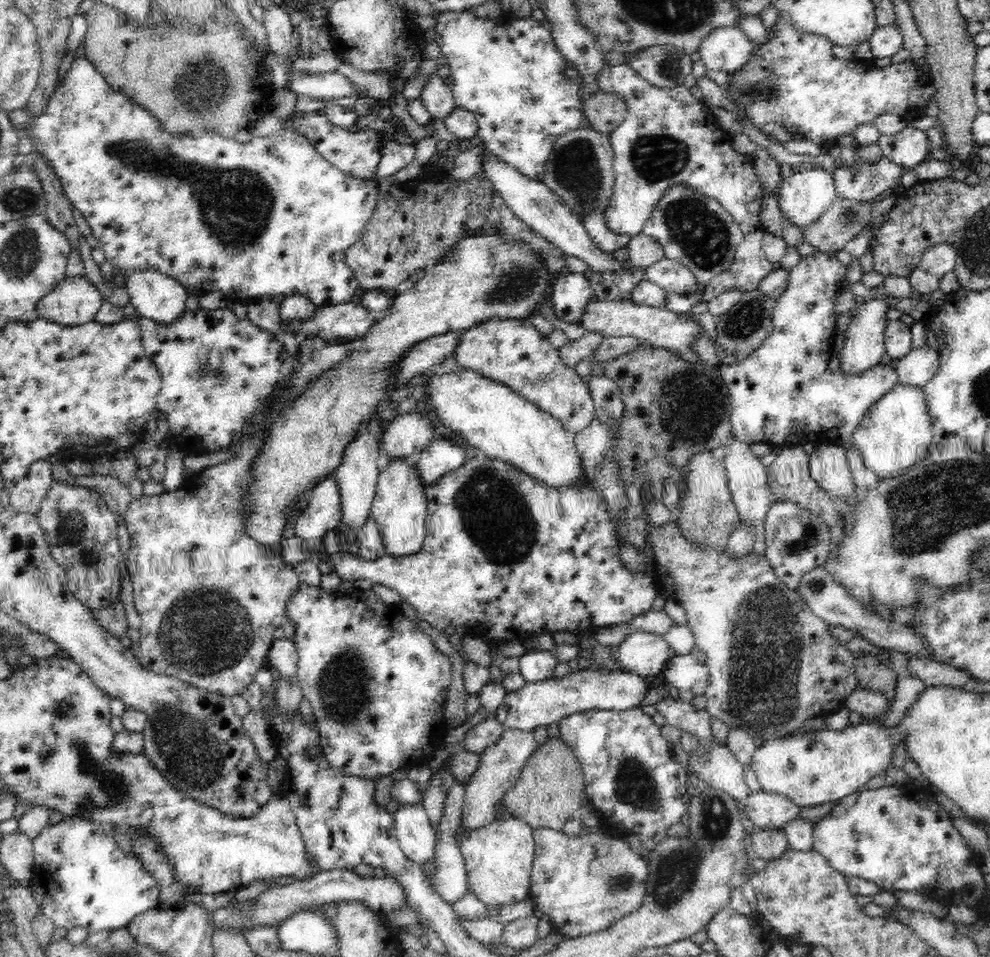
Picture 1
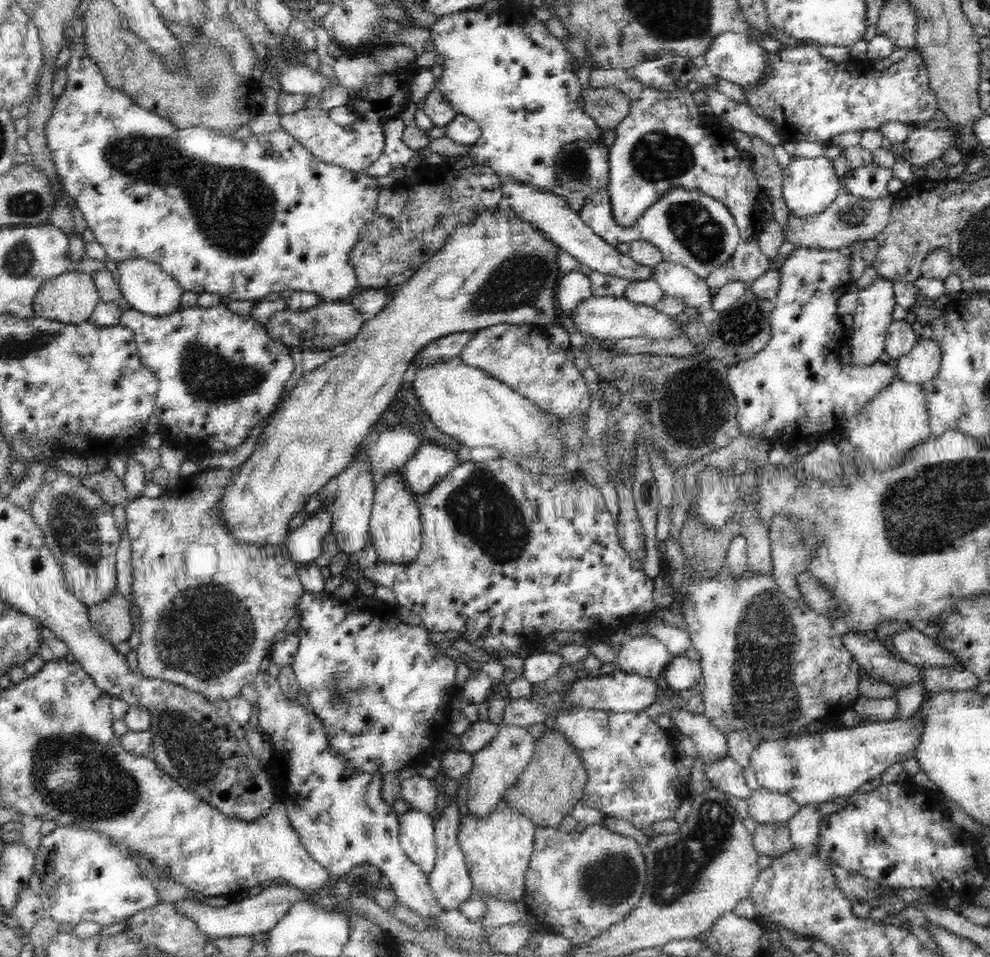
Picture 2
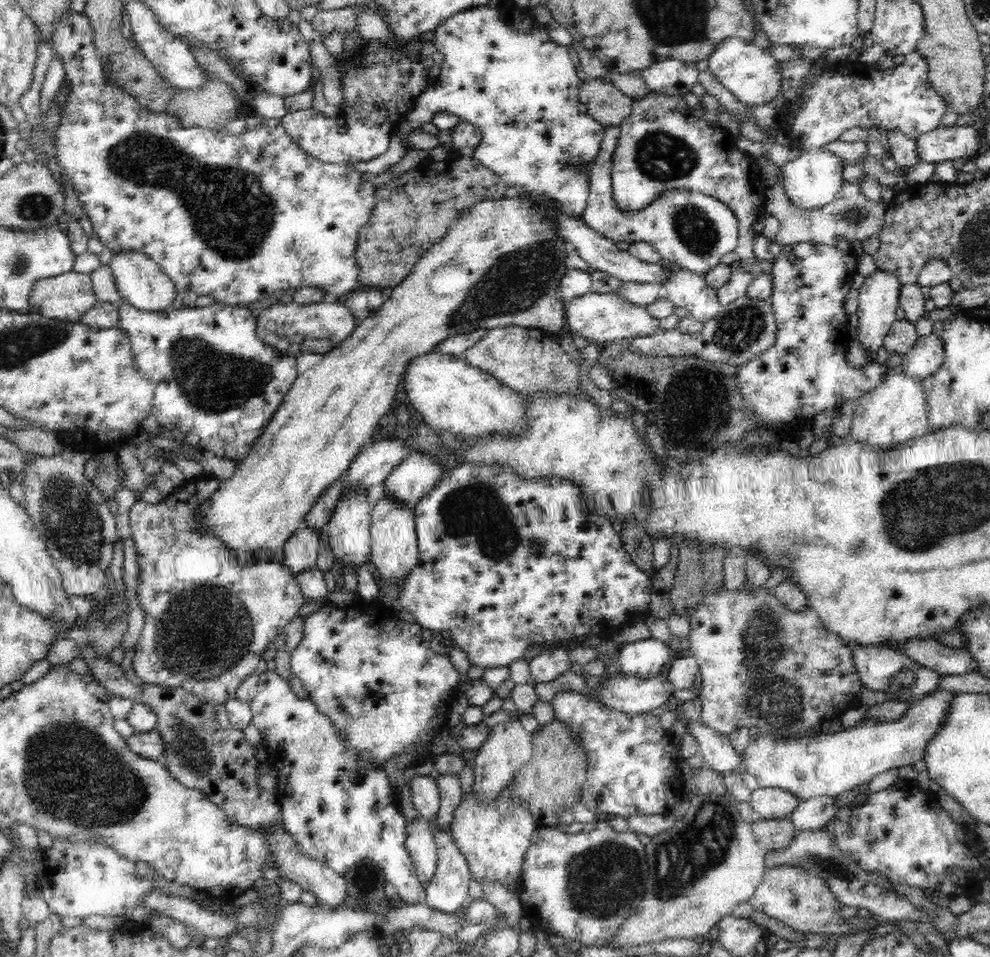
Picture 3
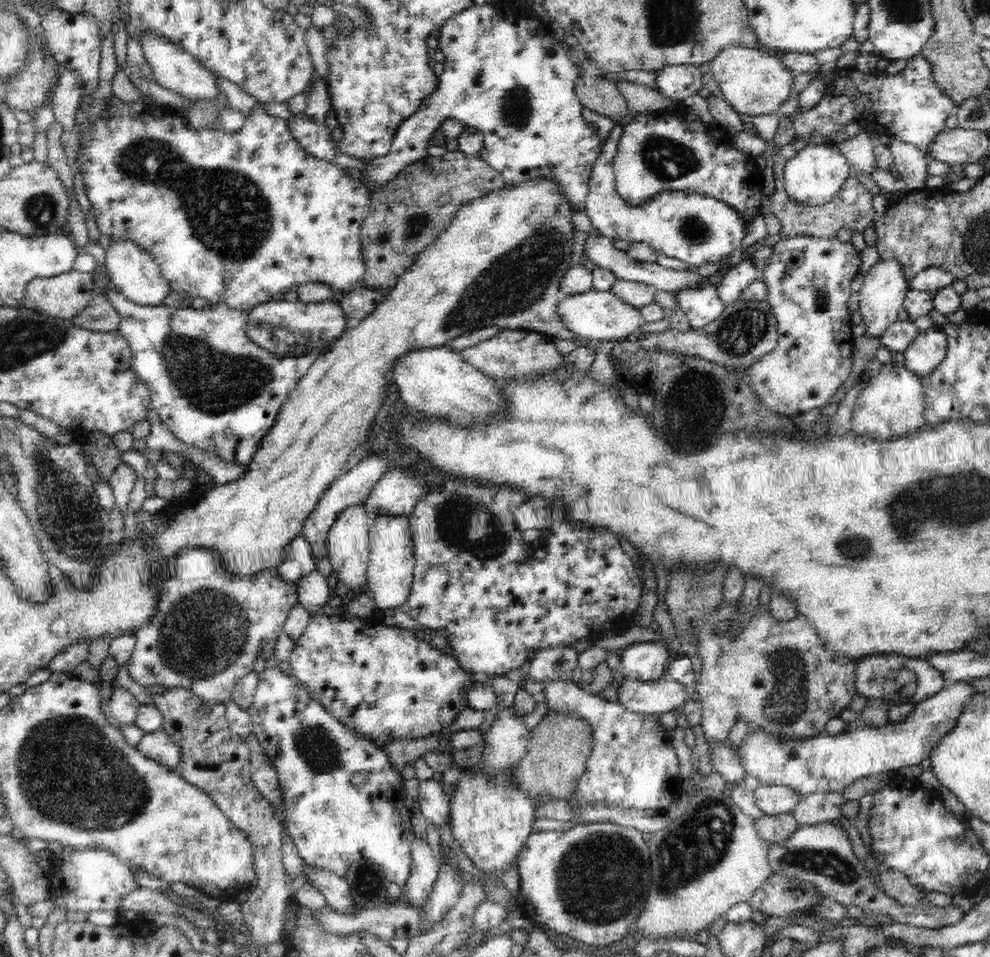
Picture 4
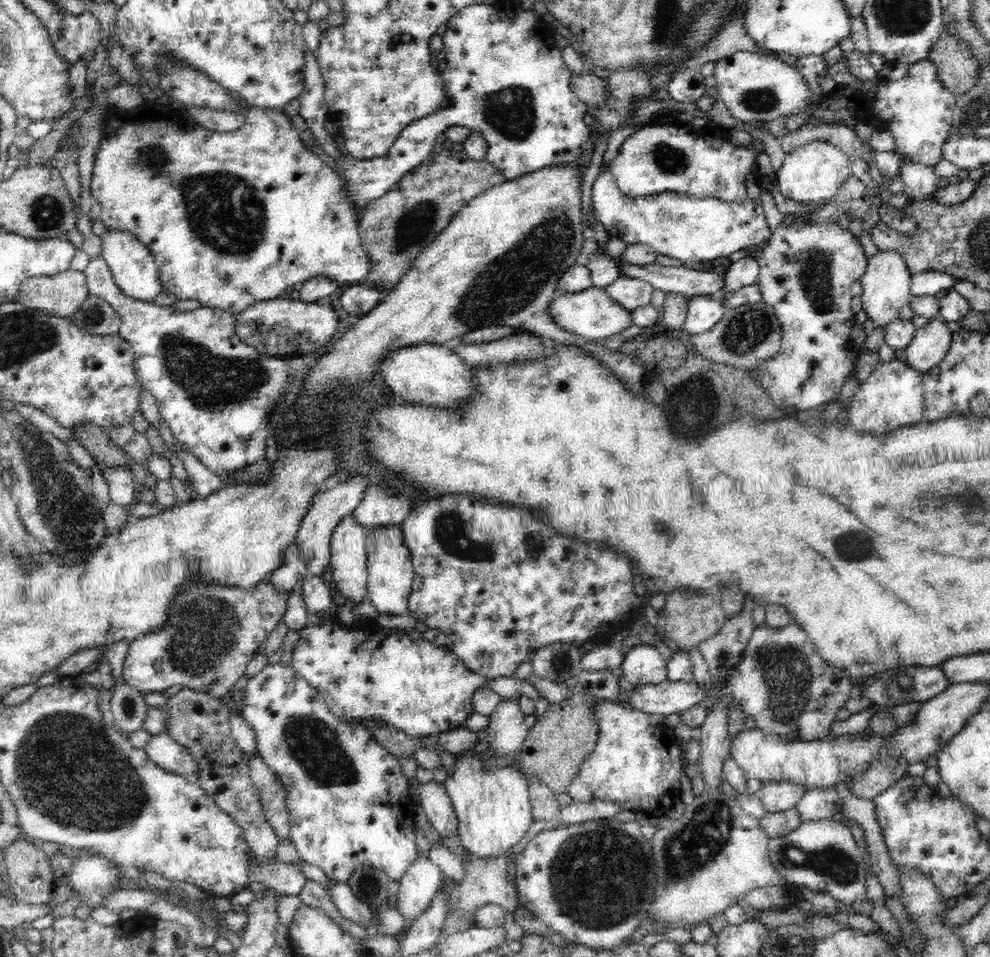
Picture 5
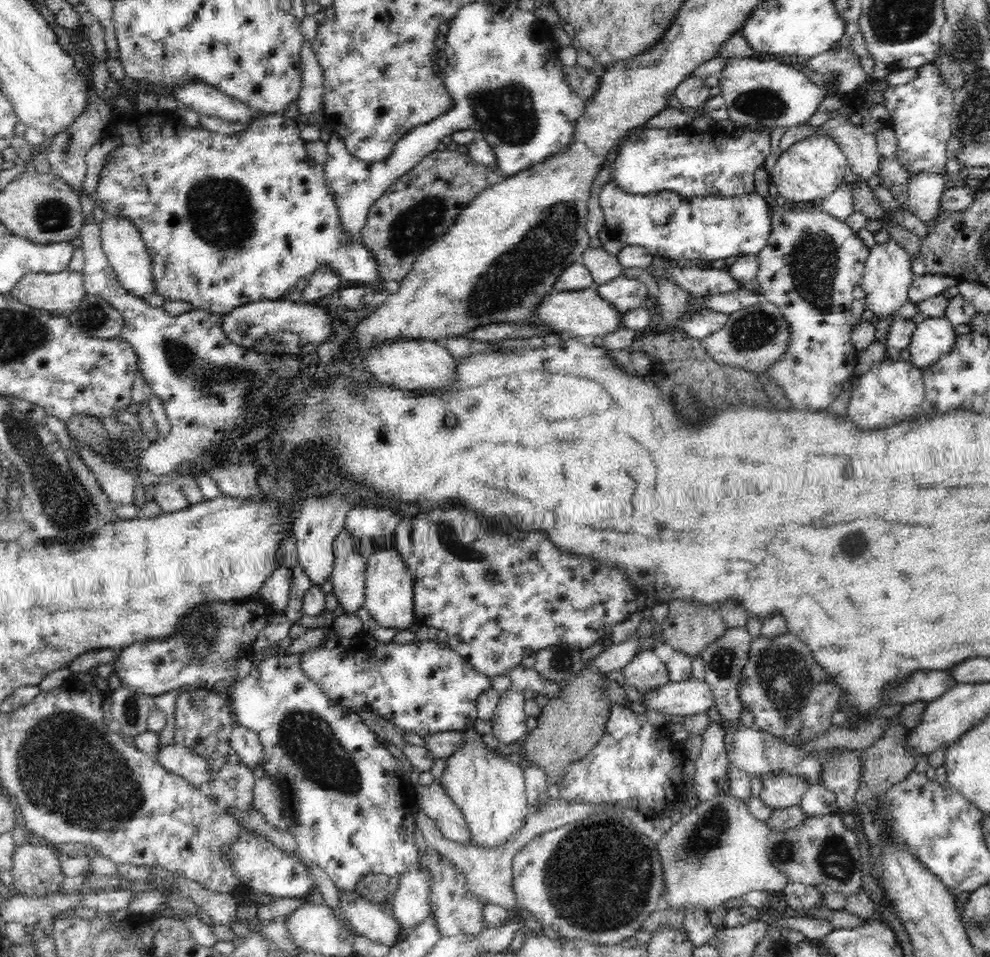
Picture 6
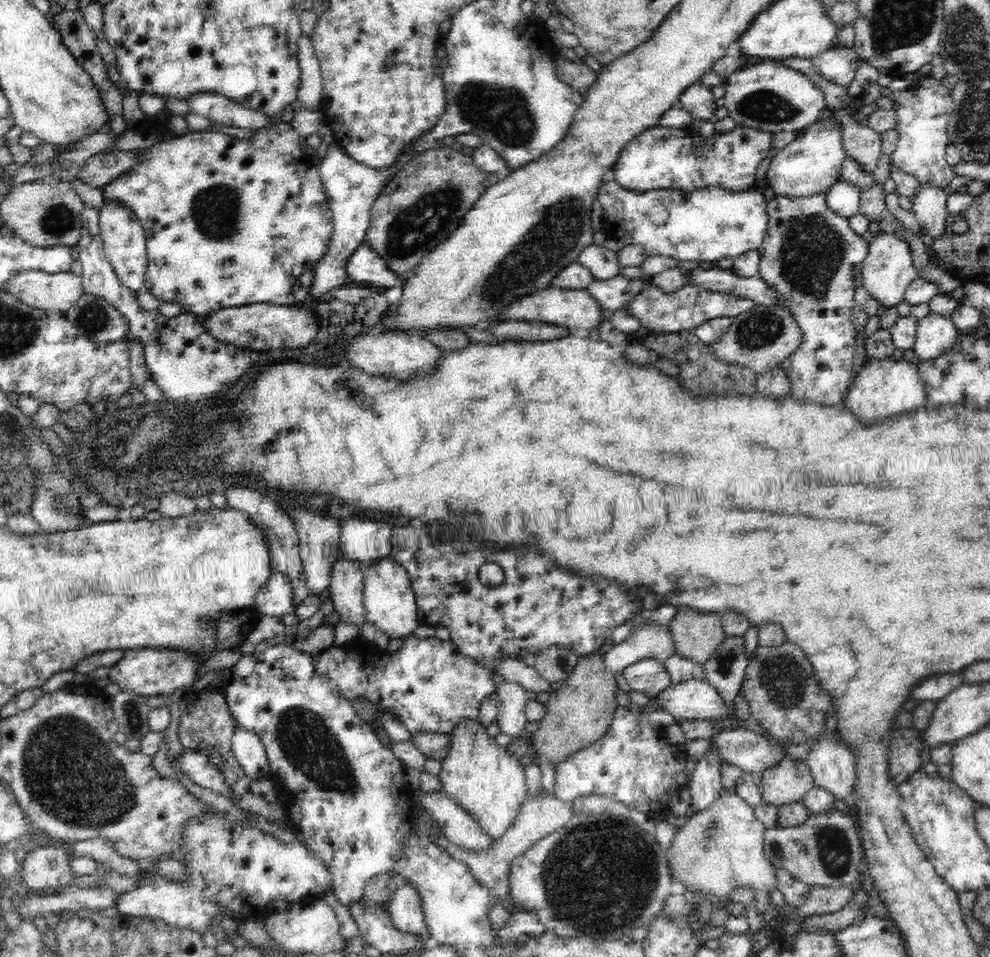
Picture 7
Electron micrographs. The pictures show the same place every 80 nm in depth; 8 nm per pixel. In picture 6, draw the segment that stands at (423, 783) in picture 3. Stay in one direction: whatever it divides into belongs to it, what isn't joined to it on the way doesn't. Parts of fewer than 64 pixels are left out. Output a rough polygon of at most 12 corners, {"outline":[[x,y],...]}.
{"outline":[[438,781],[417,783],[418,807],[444,838],[466,846],[472,835],[462,811]]}

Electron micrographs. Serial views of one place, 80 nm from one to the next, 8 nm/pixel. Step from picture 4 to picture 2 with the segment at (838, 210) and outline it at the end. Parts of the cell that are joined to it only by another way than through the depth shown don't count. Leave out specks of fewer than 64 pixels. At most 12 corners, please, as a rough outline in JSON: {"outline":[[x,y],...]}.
{"outline":[[841,186],[812,216],[789,214],[784,240],[836,249],[873,239],[893,195],[856,198]]}

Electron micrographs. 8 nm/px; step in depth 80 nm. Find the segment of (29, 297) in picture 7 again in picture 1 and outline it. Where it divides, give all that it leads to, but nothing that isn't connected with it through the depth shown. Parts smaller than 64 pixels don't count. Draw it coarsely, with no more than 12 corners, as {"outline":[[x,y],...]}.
{"outline":[[65,276],[37,301],[55,324],[95,321],[103,301],[86,276]]}

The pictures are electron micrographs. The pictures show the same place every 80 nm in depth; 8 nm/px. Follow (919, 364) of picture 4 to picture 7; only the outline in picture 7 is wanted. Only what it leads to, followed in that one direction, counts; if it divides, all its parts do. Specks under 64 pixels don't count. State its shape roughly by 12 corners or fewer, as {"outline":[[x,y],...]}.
{"outline":[[938,313],[919,320],[912,350],[920,362],[954,347],[952,318]]}

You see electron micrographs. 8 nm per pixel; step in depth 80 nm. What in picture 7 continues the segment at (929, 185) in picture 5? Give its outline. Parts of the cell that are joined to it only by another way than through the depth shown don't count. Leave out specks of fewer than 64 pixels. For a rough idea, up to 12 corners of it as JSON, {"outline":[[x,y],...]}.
{"outline":[[921,183],[912,212],[934,239],[945,231],[948,192]]}

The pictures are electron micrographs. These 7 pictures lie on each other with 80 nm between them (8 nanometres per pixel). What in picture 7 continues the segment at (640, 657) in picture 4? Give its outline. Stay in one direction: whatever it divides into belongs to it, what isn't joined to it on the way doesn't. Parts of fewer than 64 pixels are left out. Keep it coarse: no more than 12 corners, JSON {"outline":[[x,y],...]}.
{"outline":[[643,658],[622,672],[650,699],[673,683],[665,663]]}

